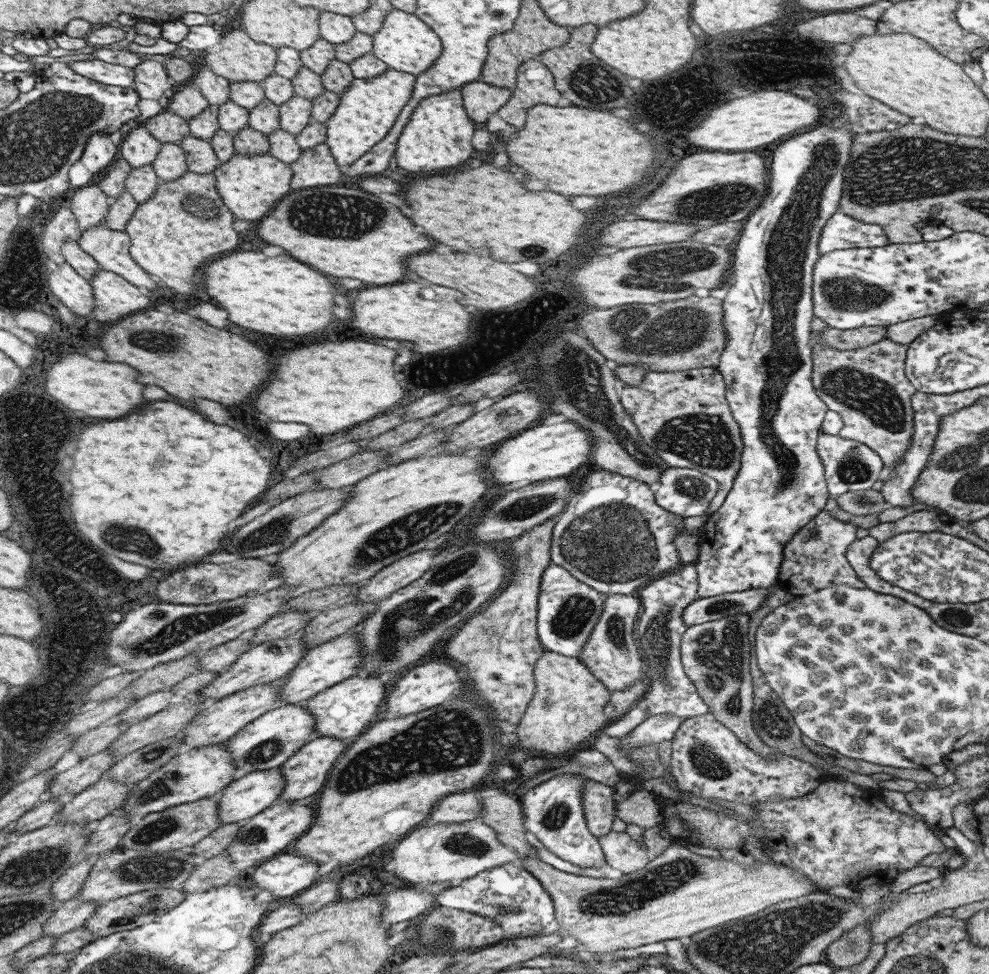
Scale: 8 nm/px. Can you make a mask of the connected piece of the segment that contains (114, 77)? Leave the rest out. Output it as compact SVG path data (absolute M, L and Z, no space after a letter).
M100 59L80 60L67 64L76 74L108 86L132 88L134 69L111 64Z

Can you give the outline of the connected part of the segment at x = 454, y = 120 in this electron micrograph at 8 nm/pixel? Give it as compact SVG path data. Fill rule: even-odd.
M458 89L423 98L413 110L410 122L396 141L395 158L400 168L414 174L436 174L462 166L474 152L472 135L478 126L468 118Z

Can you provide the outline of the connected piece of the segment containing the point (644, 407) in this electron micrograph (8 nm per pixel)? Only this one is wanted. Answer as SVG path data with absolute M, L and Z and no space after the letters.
M714 367L657 373L649 371L640 385L619 387L620 401L625 411L631 416L643 441L653 448L663 463L668 467L690 468L715 478L719 487L707 508L707 515L712 515L725 501L728 491L742 464L743 440L740 427L732 416L726 401L724 377Z

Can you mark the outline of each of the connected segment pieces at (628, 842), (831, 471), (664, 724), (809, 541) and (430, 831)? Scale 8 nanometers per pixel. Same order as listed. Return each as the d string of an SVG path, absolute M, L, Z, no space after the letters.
M611 831L599 838L599 844L605 862L624 875L642 870L651 861L646 853L647 849L632 840L626 832Z
M821 433L818 436L816 453L824 465L824 478L830 497L837 497L845 492L876 488L885 475L885 466L880 456L869 446L861 442L842 438L840 435Z
M671 714L650 716L642 721L634 730L623 738L625 746L645 746L645 744L660 744L664 740L672 740L682 720Z
M823 510L820 514L817 514L806 526L803 526L800 530L797 531L795 537L792 538L790 542L787 542L787 545L784 547L784 560L782 561L780 567L780 574L779 574L779 581L777 582L778 588L782 589L783 591L789 592L794 597L798 596L806 596L815 590L820 590L823 588L828 588L831 586L836 586L836 584L845 584L851 586L852 588L866 588L867 586L858 578L858 575L855 573L855 570L852 568L852 565L848 562L847 553L848 547L852 542L854 542L856 538L856 532L858 532L859 526L857 524L852 524L851 522L844 522L840 521L837 518L834 518L828 511Z
M479 819L462 823L427 823L408 833L392 849L390 869L394 876L408 886L424 886L436 882L459 882L483 873L489 868L504 863L516 862L519 853L506 846L498 839L496 833Z

